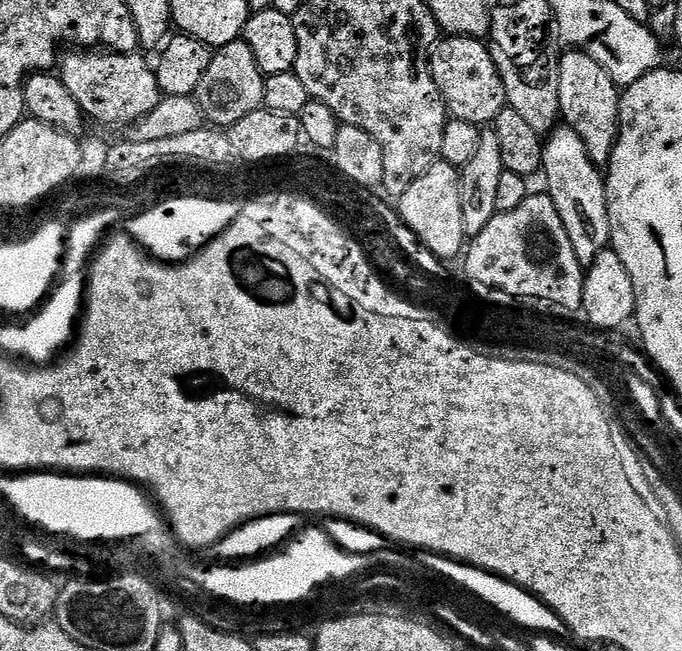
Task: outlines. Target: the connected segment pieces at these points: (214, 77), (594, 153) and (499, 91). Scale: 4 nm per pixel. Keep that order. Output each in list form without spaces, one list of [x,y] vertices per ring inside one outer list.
[[[241,38],[213,51],[209,69],[202,75],[194,98],[209,125],[227,130],[234,126],[234,122],[242,122],[246,114],[254,114],[254,110],[264,107],[265,79],[264,71],[254,58],[254,50],[250,50],[248,43]]]
[[[568,50],[565,53],[565,56],[559,57],[560,65],[558,66],[558,102],[563,123],[574,129],[578,138],[582,138],[590,158],[597,166],[607,166],[614,154],[616,139],[620,136],[621,89],[614,82],[614,78],[610,78],[610,74],[606,74],[606,70],[598,66],[594,58],[590,58],[590,54],[579,50]]]
[[[449,35],[441,39],[432,50],[432,73],[451,119],[488,126],[498,118],[508,99],[492,57],[493,49],[484,43],[483,39],[474,36]]]

